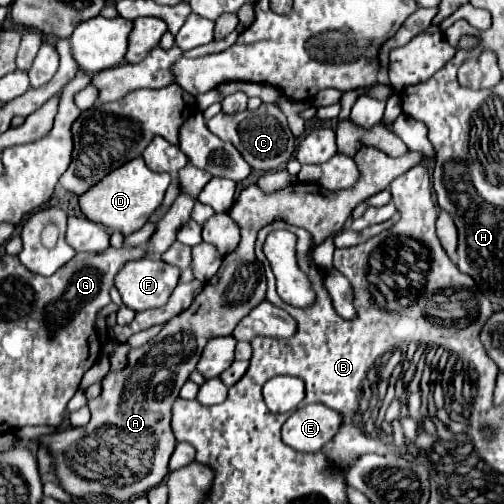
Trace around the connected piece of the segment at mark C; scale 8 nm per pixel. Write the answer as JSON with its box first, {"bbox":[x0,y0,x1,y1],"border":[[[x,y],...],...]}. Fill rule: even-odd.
{"bbox":[207,104,295,170],"border":[[[261,104],[257,110],[245,110],[233,116],[221,112],[207,122],[207,128],[221,140],[231,142],[253,170],[277,170],[283,162],[291,160],[295,152],[295,136],[291,134],[283,112],[275,104]]]}

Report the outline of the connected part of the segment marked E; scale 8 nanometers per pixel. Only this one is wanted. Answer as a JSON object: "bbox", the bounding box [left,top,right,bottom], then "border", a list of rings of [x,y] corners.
{"bbox":[281,406,341,452],"border":[[[327,406],[297,408],[281,428],[283,442],[299,452],[319,452],[339,432],[341,416]]]}

